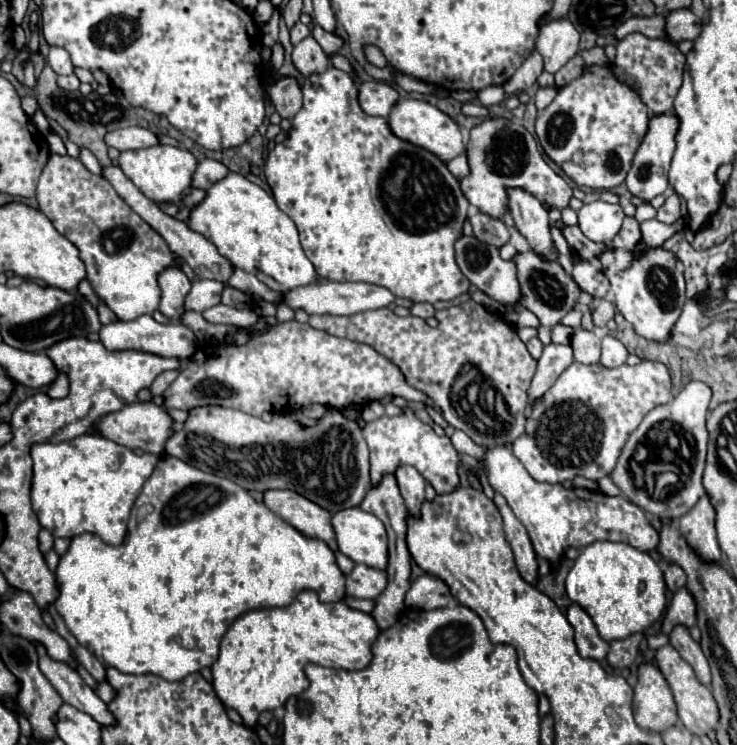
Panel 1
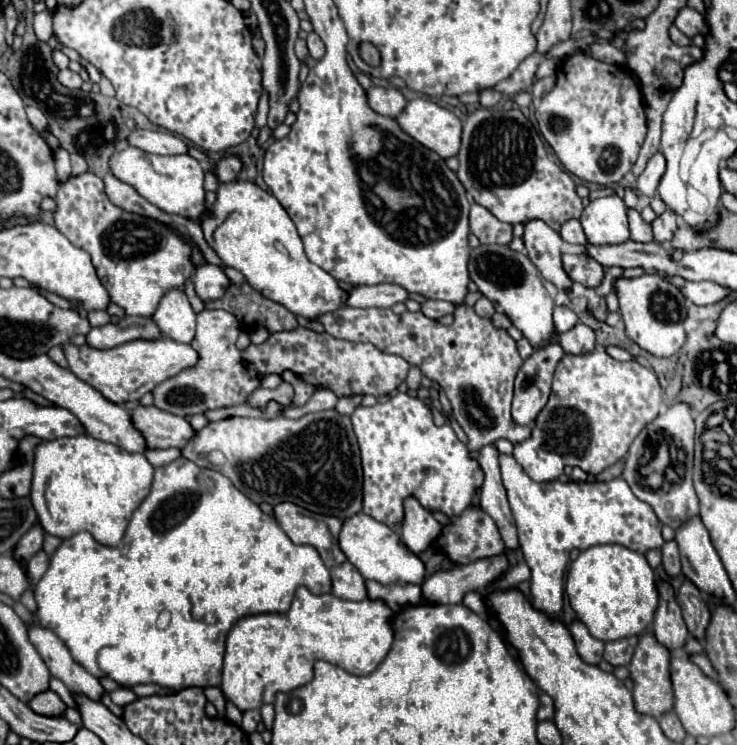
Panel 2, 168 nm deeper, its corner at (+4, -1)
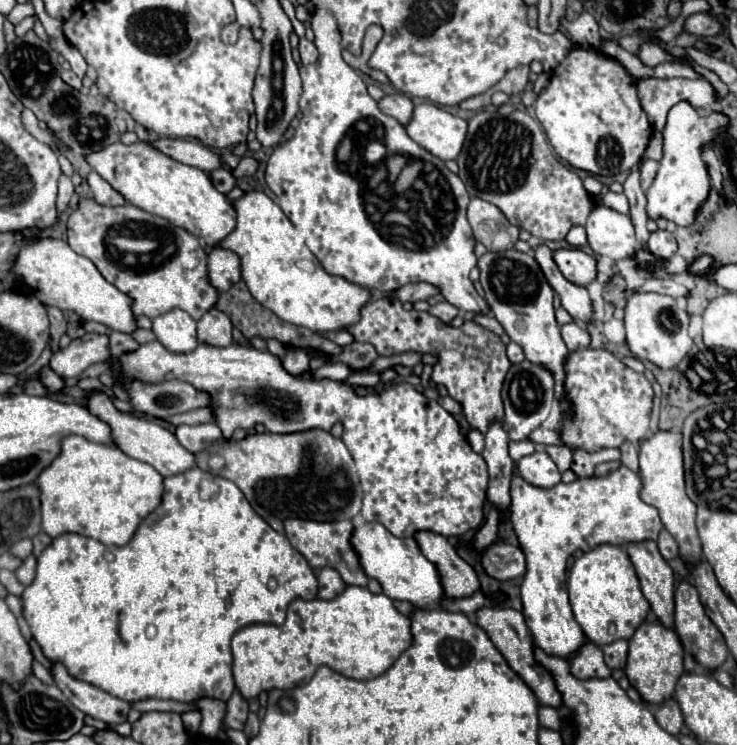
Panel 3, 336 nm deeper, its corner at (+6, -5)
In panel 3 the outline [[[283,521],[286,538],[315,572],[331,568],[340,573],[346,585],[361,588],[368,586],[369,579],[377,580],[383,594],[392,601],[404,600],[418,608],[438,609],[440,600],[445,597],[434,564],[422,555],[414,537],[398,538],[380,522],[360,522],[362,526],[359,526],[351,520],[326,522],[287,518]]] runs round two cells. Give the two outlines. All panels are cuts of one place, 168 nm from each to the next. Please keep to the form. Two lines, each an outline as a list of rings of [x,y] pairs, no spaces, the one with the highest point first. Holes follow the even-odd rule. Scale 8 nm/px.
[[[287,518],[283,521],[286,538],[288,538],[292,547],[296,548],[306,558],[315,572],[320,571],[321,568],[328,567],[338,571],[346,585],[360,586],[361,588],[368,586],[368,576],[364,574],[358,557],[356,557],[352,545],[350,545],[350,537],[352,536],[353,528],[356,527],[354,521],[326,522],[301,518]]]
[[[360,522],[353,528],[352,536],[350,537],[350,545],[358,557],[360,567],[364,571],[364,574],[368,576],[368,579],[377,580],[380,583],[383,594],[389,596],[392,601],[404,600],[410,602],[418,608],[439,608],[440,600],[445,597],[444,589],[438,577],[438,572],[434,567],[434,564],[430,562],[420,549],[416,545],[414,537],[398,538],[386,530],[385,526],[382,526],[380,522]]]

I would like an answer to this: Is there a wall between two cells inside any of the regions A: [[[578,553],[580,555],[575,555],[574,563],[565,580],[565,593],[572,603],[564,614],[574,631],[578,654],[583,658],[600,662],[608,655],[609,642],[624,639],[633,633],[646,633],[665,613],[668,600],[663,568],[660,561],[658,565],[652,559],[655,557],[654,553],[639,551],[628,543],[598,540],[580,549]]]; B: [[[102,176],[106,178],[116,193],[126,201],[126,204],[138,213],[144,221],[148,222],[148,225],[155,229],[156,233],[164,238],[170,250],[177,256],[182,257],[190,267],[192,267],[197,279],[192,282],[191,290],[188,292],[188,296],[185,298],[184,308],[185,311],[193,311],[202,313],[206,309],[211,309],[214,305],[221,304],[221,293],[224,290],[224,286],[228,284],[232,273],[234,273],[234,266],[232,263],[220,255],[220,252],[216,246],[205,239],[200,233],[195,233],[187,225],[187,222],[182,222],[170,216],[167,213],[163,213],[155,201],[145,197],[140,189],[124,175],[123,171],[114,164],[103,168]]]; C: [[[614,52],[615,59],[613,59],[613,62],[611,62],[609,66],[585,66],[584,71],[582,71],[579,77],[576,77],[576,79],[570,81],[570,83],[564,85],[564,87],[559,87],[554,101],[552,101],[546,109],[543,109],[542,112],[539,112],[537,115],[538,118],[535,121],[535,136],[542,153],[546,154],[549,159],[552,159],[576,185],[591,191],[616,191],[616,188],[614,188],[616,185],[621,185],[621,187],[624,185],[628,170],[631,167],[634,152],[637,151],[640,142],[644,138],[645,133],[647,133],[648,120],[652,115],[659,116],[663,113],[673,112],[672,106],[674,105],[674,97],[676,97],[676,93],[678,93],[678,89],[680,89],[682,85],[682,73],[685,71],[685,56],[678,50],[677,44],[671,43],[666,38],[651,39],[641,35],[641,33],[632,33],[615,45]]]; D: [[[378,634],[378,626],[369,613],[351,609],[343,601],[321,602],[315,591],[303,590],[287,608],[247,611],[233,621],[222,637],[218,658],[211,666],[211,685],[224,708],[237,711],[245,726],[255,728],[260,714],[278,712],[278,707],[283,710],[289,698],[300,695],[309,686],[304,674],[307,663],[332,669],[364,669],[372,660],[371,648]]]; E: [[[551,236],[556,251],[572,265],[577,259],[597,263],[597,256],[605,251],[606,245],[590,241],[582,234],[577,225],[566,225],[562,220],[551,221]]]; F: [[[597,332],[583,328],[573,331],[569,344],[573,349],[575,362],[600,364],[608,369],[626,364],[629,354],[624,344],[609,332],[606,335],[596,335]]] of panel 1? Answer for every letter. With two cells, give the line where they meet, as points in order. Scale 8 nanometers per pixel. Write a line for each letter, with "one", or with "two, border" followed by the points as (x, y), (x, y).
A: two, border (572, 602), (575, 602), (588, 615), (597, 632), (608, 642)
B: two, border (197, 278), (219, 280), (225, 284)
C: two, border (610, 65), (611, 72), (637, 93), (648, 111), (652, 114)
D: one
E: two, border (552, 229), (555, 227), (561, 233), (569, 248), (578, 258)
F: two, border (600, 335), (600, 349), (599, 363)

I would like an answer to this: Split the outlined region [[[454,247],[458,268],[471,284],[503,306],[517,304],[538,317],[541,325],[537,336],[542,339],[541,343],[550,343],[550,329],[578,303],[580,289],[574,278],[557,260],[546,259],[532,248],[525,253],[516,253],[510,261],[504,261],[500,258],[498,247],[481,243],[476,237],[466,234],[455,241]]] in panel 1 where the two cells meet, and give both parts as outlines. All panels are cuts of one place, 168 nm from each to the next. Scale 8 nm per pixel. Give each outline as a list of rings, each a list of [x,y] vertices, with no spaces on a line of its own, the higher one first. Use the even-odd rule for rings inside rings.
[[[462,234],[455,241],[455,260],[464,277],[477,287],[482,293],[486,293],[491,299],[495,299],[503,306],[517,304],[520,300],[520,287],[517,278],[516,265],[512,260],[507,261],[500,258],[499,248],[481,243],[476,237]]]
[[[532,248],[525,253],[516,253],[511,260],[516,265],[520,287],[521,297],[518,306],[528,309],[538,317],[541,325],[537,329],[537,336],[542,339],[541,343],[550,343],[550,335],[548,335],[550,329],[559,324],[578,303],[578,295],[580,295],[578,284],[557,260],[546,259]]]

